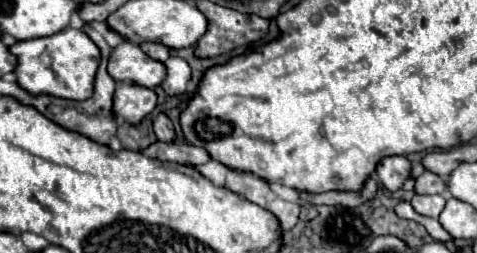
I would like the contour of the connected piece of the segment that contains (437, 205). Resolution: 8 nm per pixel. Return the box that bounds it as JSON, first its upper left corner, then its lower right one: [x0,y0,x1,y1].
[411,194,445,218]

